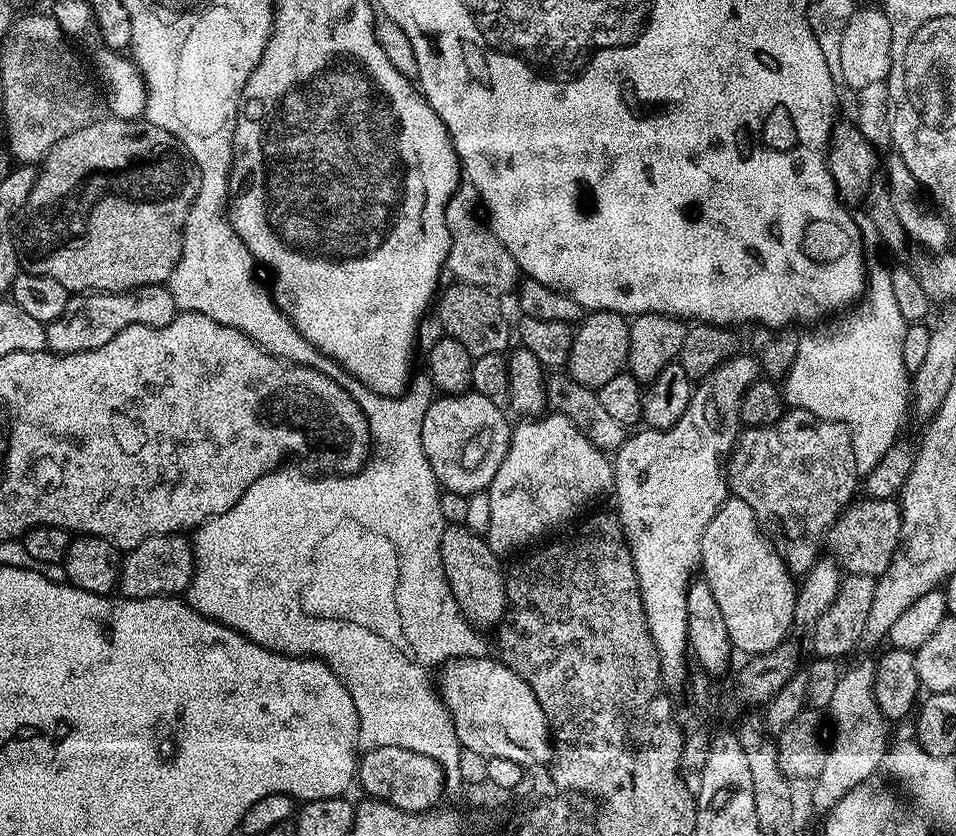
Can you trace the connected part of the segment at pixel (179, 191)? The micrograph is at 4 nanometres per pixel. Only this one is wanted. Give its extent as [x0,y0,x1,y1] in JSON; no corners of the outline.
[14,115,200,294]

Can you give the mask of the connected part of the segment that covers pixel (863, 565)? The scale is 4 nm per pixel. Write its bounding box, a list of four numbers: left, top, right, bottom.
[826,499,902,577]

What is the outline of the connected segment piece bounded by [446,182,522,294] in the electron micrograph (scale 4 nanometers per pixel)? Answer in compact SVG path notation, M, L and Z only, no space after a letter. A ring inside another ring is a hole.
M467 182L460 183L454 190L450 202L446 202L446 222L450 230L452 241L448 251L447 271L453 272L455 279L461 284L473 284L479 288L486 288L493 294L500 292L511 293L519 285L522 279L522 273L518 262L498 242L498 238L492 233L483 219L475 216L476 208L481 207L480 195L474 186ZM512 288L512 289L511 289Z

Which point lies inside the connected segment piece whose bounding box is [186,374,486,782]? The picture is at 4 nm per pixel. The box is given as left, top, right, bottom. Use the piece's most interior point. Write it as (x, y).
(346, 569)

